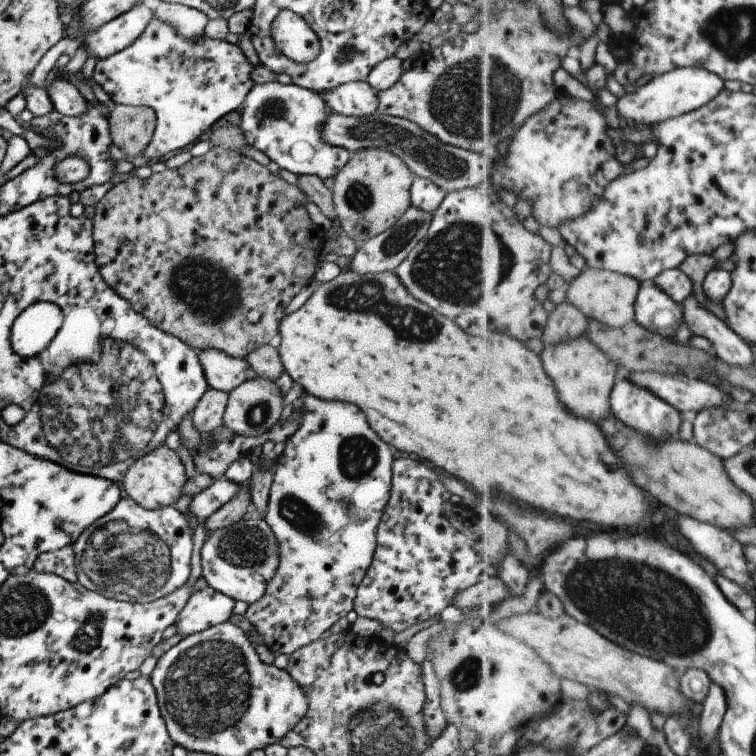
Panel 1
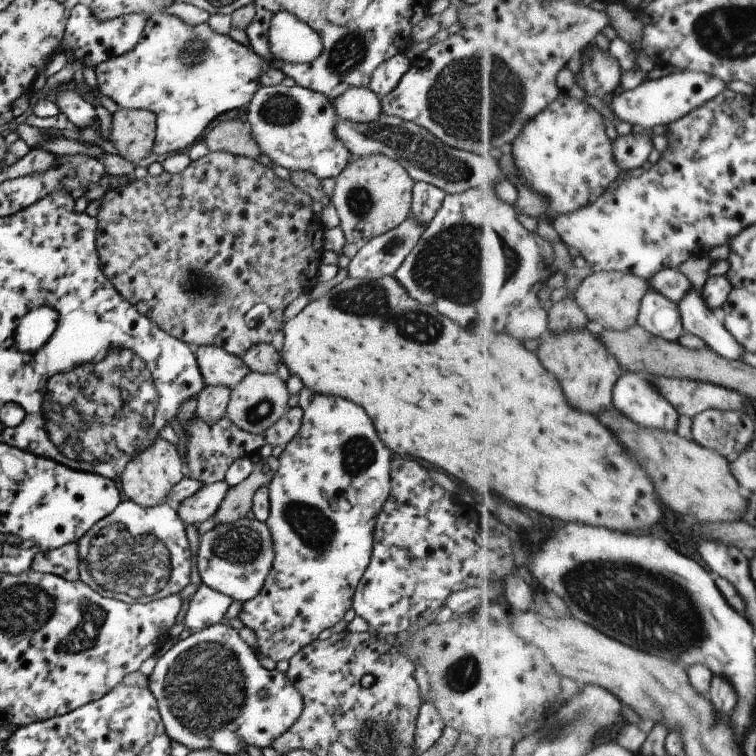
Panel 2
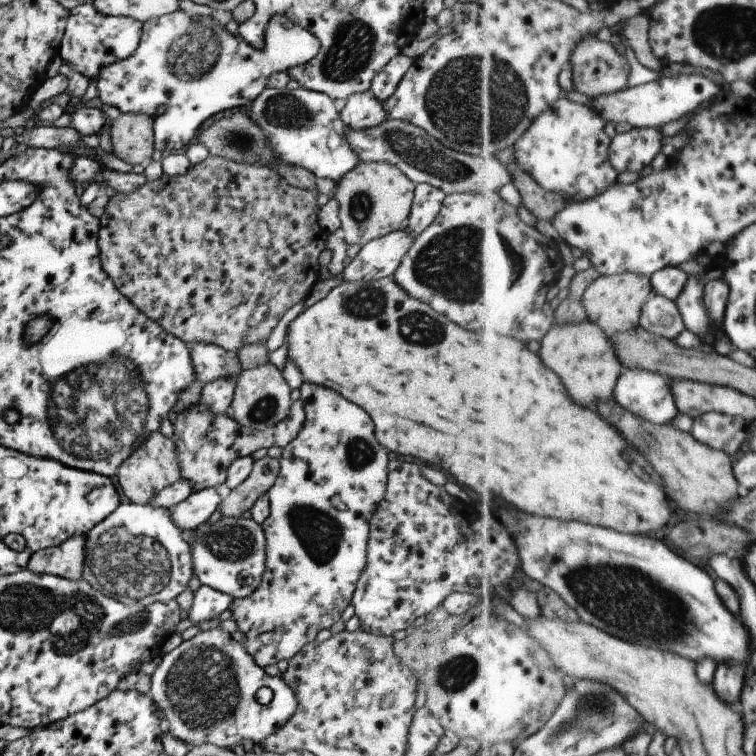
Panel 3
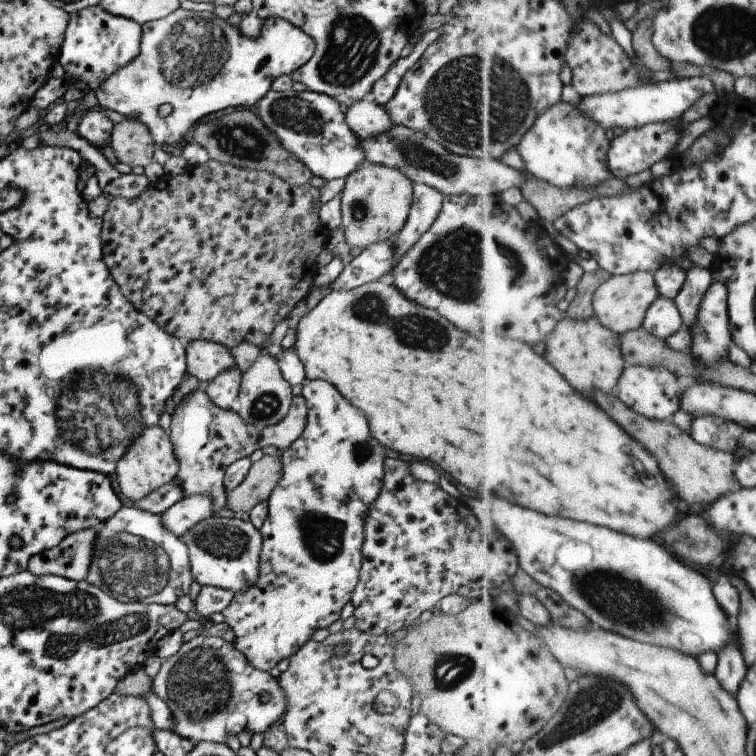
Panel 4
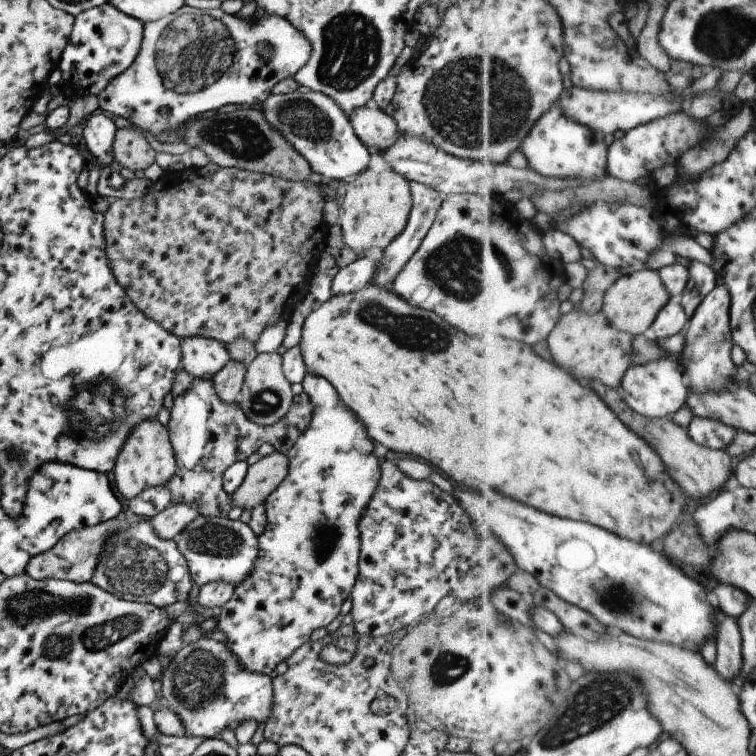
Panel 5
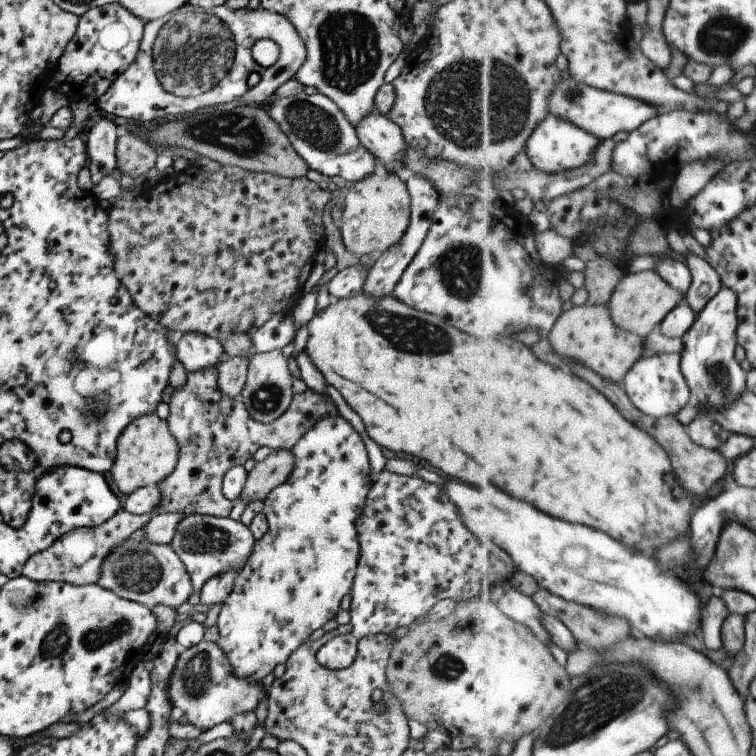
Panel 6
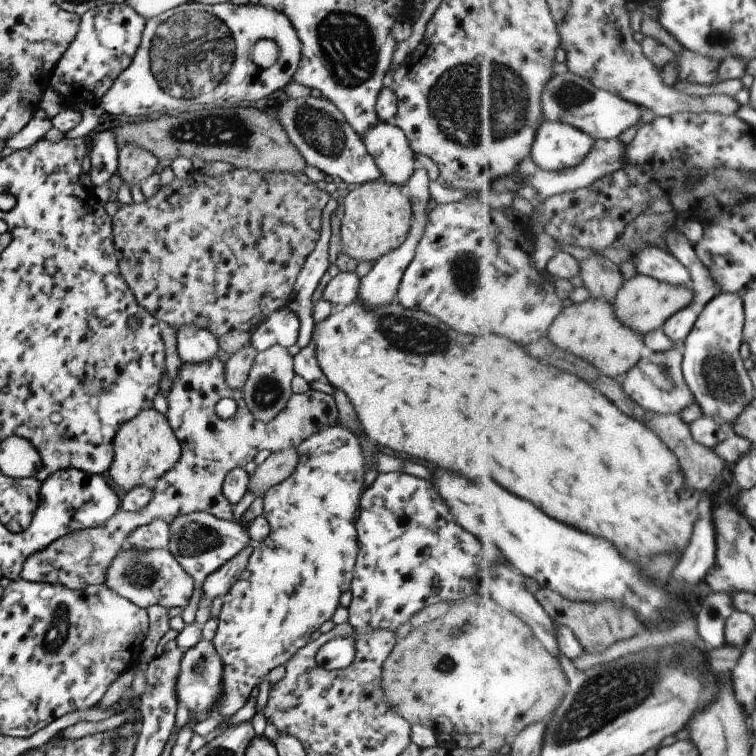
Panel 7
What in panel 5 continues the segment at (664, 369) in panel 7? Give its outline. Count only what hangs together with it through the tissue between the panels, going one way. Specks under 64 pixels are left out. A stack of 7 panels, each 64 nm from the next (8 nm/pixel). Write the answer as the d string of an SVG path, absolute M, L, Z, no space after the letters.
M674 356L629 366L628 373L621 380L621 394L625 402L638 414L649 419L673 418L687 404L690 392L685 371L680 364L678 357Z

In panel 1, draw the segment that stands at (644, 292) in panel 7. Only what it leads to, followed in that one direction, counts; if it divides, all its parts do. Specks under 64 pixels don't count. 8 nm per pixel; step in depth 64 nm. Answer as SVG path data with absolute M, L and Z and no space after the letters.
M587 268L577 280L565 286L566 300L571 301L589 318L607 327L624 328L636 320L636 300L642 284L640 279L617 271Z

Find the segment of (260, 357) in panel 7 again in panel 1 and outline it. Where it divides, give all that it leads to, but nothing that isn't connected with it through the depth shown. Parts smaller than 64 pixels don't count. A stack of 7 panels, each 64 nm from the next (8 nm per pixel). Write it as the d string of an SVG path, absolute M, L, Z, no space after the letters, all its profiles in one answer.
M255 375L252 379L245 380L228 392L222 414L222 424L235 434L254 437L268 431L279 421L283 406L283 395L274 381Z

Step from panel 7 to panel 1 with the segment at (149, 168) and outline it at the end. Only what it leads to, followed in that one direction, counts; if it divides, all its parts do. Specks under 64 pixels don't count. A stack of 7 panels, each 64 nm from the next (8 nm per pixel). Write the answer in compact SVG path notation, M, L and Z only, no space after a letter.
M116 104L106 119L110 142L122 150L127 158L141 155L154 133L153 110Z

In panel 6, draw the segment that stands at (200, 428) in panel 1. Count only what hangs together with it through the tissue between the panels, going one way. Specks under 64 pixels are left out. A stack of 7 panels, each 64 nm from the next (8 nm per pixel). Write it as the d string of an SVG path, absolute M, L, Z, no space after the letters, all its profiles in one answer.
M239 355L219 363L216 366L216 379L218 389L223 396L235 400L239 396L248 368L248 358Z

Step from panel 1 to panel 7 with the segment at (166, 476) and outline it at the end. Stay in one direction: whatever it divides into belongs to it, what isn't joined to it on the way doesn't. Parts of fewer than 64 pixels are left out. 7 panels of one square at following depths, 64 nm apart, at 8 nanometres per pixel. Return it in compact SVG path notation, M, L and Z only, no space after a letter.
M153 407L141 409L133 418L124 421L111 443L113 456L107 474L124 491L133 487L152 489L156 480L177 462L180 455L179 443L167 419Z

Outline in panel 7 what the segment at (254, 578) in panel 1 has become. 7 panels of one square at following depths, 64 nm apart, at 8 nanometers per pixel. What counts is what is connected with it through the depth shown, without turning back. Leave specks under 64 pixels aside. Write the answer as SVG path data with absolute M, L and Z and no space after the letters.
M205 511L177 515L168 521L169 540L167 550L173 555L177 564L193 579L194 589L189 600L187 612L183 612L185 622L193 620L193 610L195 602L202 594L202 582L204 578L211 574L217 567L220 567L239 553L244 546L249 544L249 535L237 521L226 521L215 518Z

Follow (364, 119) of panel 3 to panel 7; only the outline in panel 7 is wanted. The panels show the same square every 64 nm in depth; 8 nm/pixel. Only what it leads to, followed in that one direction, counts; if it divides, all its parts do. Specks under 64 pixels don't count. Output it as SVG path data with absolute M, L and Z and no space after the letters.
M378 121L361 138L383 182L404 188L417 163L403 131L388 122Z

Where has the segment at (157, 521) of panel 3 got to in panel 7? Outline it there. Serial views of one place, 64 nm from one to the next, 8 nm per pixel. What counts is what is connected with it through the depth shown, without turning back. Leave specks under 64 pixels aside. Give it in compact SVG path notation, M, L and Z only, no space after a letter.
M121 546L106 570L104 582L114 593L135 604L139 608L159 605L166 609L179 606L183 609L192 596L193 579L177 564L166 549L139 550Z

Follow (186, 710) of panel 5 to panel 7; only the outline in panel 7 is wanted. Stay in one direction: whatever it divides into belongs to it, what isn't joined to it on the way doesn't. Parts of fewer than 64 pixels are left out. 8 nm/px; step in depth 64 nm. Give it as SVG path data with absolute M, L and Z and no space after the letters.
M198 640L193 646L182 652L175 692L178 702L183 702L187 707L188 714L193 715L196 722L208 717L216 702L220 701L220 694L223 693L223 687L220 685L222 670L220 658L217 656L211 641Z

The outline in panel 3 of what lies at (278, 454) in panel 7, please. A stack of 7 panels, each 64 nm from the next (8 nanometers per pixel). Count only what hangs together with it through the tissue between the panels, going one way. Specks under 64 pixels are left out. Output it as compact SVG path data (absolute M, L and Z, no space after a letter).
M268 455L255 459L249 474L235 488L229 489L226 498L220 500L221 516L237 518L250 510L256 498L265 494L275 482L278 470L278 459Z

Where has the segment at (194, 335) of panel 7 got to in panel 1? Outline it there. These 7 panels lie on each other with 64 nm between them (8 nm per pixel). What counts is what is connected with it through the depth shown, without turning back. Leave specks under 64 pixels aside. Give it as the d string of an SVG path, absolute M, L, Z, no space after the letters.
M203 349L197 354L205 380L211 388L228 393L245 380L255 377L245 359L230 357L219 349Z

